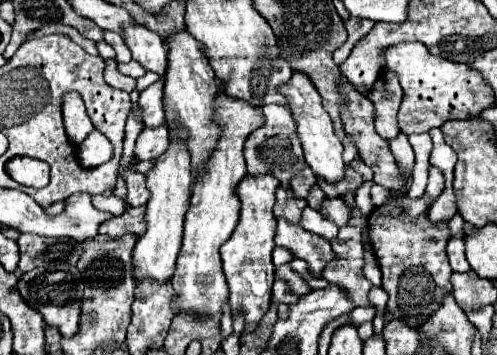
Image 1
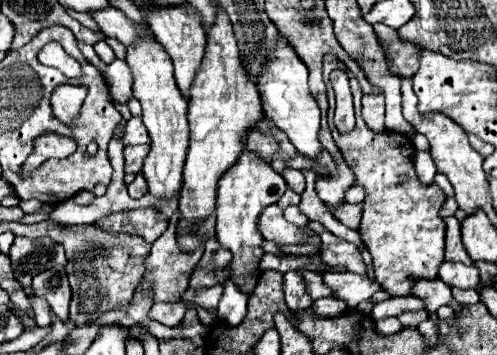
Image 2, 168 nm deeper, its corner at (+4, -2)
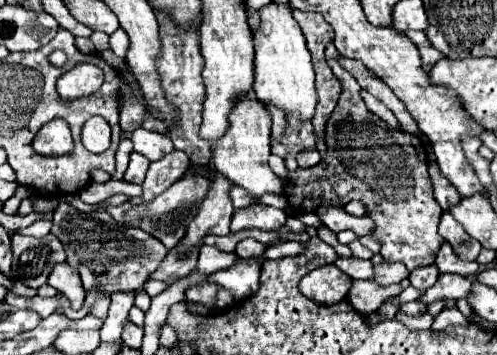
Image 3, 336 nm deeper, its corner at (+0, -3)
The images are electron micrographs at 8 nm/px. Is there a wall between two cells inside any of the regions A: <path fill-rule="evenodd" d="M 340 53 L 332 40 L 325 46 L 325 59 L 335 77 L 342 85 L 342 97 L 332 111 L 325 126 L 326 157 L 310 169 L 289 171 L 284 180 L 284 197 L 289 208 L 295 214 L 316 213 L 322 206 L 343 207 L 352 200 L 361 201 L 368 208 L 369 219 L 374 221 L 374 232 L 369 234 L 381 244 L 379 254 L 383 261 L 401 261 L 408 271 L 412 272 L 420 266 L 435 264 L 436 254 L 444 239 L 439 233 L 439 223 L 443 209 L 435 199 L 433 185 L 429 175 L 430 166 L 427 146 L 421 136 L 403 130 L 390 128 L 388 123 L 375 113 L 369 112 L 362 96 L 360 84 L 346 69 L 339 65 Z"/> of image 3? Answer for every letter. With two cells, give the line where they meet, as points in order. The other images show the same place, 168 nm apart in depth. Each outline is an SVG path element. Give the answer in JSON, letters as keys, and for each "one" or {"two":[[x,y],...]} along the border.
{"A":"one"}

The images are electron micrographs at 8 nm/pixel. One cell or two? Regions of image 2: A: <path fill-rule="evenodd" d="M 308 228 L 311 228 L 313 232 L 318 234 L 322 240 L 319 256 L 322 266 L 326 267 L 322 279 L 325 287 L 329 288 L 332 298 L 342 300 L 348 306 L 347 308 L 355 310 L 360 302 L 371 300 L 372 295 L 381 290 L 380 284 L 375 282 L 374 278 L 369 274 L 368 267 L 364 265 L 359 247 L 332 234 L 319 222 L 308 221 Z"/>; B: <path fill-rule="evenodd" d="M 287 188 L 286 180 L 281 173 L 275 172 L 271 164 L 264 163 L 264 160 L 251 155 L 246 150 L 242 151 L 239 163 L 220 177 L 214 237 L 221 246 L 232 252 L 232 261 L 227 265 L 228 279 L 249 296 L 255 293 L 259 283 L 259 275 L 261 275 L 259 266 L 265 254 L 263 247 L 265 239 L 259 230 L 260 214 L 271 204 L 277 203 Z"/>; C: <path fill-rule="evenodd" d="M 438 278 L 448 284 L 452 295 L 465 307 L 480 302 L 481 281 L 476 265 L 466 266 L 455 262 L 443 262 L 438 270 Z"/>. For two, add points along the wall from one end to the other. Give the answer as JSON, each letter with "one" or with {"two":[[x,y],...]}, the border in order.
{"A":{"two":[[326,270],[342,269],[357,274],[368,274]]},"B":"one","C":{"two":[[451,289],[453,287],[460,287],[462,289],[478,290]]}}

